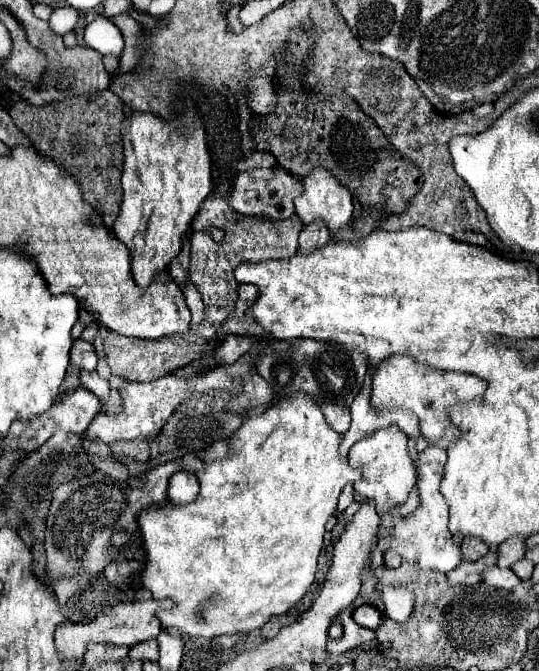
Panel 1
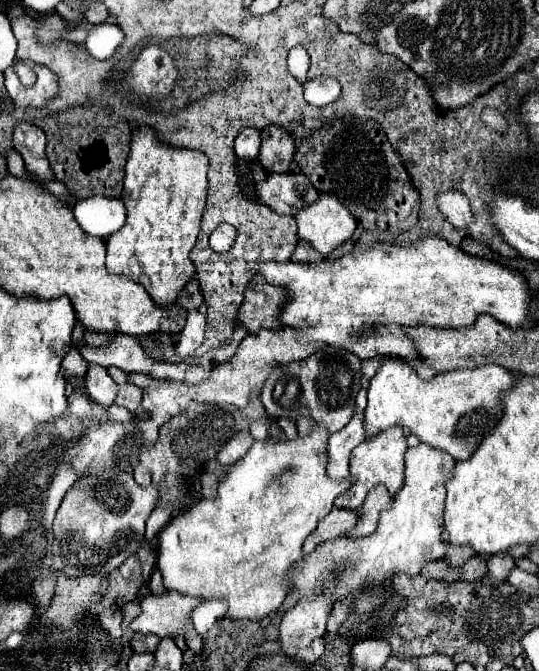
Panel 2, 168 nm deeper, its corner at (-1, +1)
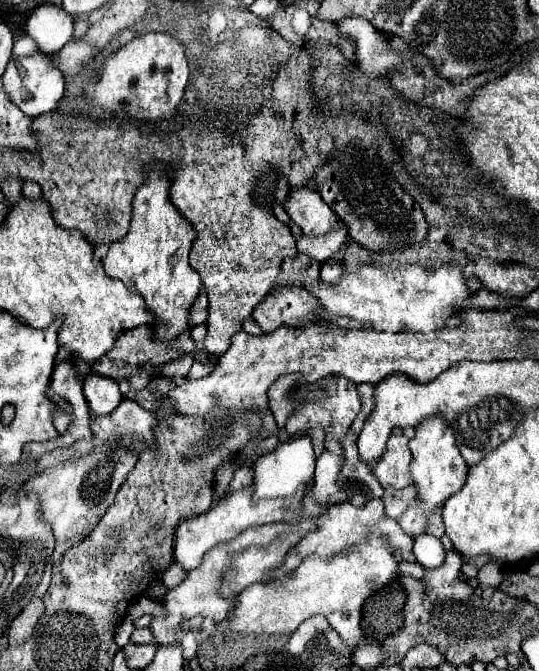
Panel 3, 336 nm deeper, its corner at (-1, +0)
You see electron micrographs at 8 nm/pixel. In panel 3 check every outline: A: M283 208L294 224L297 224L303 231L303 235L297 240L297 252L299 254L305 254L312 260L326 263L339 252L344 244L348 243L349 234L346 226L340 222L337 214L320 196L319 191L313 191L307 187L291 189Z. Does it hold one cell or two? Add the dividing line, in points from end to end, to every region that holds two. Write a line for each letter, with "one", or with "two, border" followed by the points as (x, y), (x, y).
A: two, border (339, 222), (326, 234), (303, 235)

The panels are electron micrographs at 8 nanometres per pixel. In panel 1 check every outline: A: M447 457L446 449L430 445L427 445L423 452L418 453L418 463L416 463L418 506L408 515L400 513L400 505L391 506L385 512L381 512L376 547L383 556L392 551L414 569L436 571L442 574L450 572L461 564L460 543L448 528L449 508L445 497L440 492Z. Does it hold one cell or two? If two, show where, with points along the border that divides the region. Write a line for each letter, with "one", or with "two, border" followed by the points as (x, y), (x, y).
A: one

